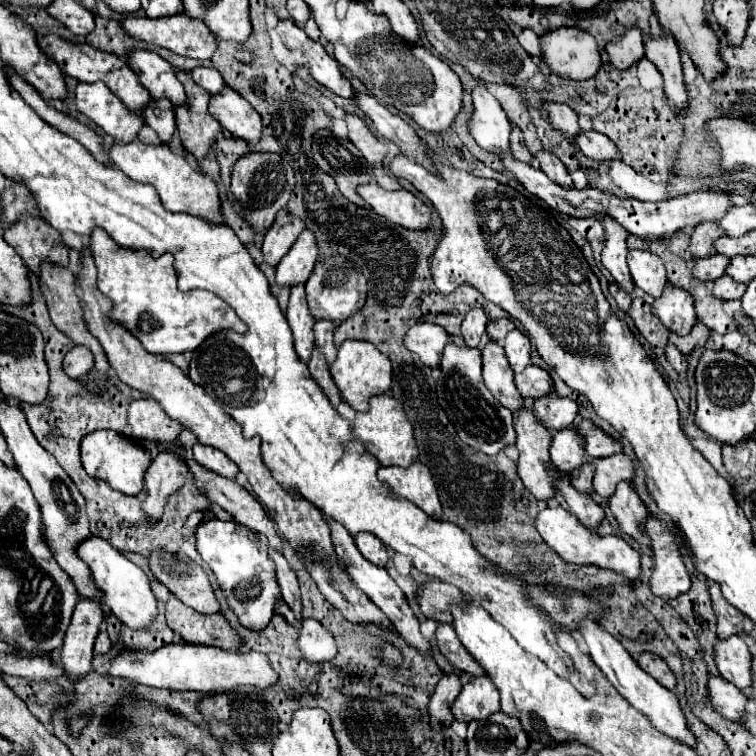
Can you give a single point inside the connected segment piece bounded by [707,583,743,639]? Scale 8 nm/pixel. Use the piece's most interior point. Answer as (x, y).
(728, 618)

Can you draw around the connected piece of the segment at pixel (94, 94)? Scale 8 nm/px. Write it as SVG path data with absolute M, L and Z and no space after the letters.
M79 83L75 89L77 111L119 143L129 143L143 127L141 117L131 117L103 83Z

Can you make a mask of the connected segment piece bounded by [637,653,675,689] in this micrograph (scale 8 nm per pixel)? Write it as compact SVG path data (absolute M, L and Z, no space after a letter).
M641 653L637 659L639 667L649 673L655 681L659 681L663 687L673 689L675 687L675 677L671 673L671 669L667 667L667 663L661 657L655 657L653 653Z

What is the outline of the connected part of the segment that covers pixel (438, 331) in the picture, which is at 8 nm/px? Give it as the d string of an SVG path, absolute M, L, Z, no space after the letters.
M431 323L413 325L405 337L407 349L411 353L415 353L431 369L439 369L441 353L449 341L451 341L451 337L447 335L447 331L443 331L443 327L439 327L439 325L431 325Z

